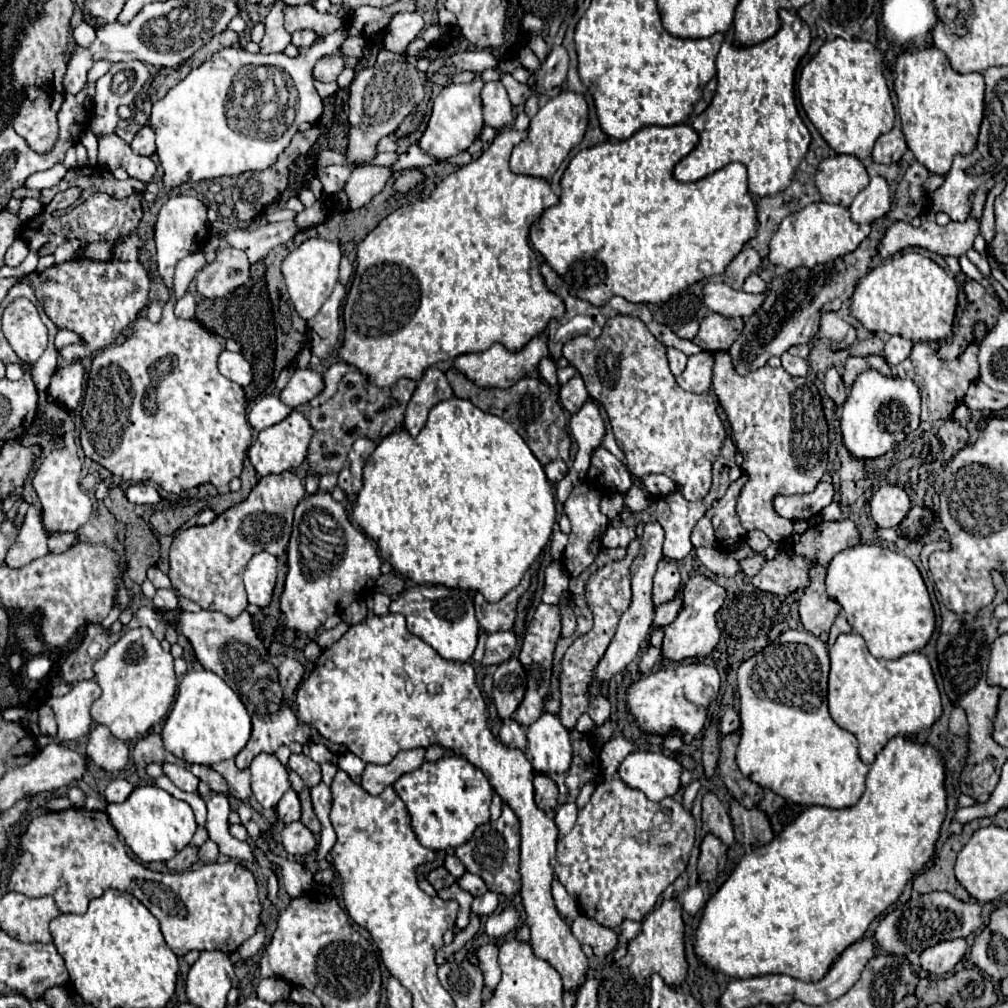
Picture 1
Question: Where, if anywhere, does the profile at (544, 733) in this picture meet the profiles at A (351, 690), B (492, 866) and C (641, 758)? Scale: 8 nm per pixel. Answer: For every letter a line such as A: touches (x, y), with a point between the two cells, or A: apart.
A: touches (530, 763)
B: apart
C: apart

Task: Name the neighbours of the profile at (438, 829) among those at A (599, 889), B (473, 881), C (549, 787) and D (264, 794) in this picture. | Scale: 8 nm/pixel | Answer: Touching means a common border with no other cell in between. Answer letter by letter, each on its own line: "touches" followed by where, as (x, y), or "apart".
A: apart
B: apart
C: apart
D: apart

